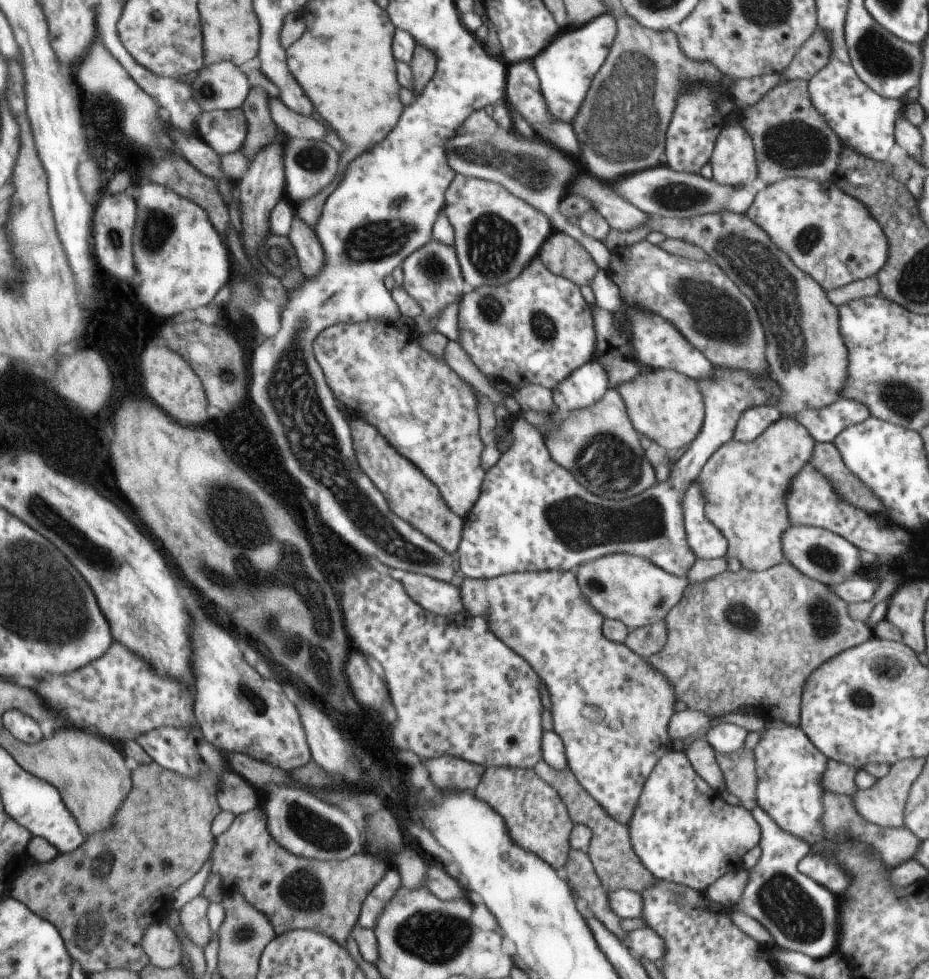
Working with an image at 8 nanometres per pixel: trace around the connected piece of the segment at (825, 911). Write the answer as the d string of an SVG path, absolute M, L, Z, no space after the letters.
M755 806L749 812L762 830L758 844L761 854L757 864L748 870L750 876L741 896L729 909L754 918L773 936L773 945L776 944L779 949L795 951L812 959L831 955L837 938L837 898L801 873L795 865L810 851L810 846L782 831L761 808Z

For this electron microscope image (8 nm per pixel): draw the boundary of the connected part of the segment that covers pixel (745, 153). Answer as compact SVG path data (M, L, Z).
M733 120L721 128L709 160L715 182L747 186L755 180L756 158L753 158L751 139L749 133Z

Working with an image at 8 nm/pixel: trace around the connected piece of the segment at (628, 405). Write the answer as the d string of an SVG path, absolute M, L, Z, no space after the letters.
M655 369L628 383L620 384L615 390L620 394L628 414L629 422L637 434L646 436L667 452L674 452L689 444L703 428L704 402L699 385L692 377L673 369Z

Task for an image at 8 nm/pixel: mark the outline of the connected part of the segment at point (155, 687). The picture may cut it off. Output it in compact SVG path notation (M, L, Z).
M118 641L105 656L69 676L47 676L39 682L35 692L57 710L63 720L69 720L73 728L89 730L97 726L99 734L119 745L136 741L137 736L159 726L187 728L189 724L189 728L194 728L198 725L193 690L177 678L156 673L141 656Z

